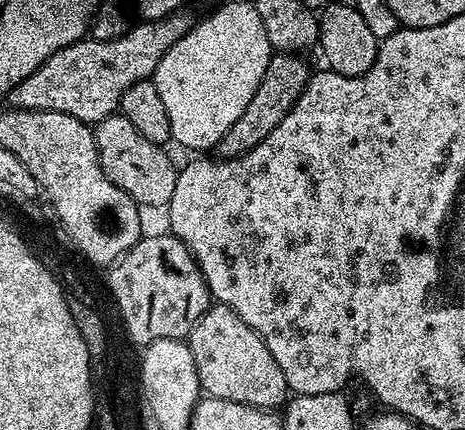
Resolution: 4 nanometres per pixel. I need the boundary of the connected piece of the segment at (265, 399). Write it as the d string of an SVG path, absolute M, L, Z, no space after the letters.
M209 304L208 309L194 323L186 338L190 347L190 355L194 355L194 367L198 371L201 390L209 397L230 399L230 403L242 403L259 409L275 410L289 400L290 390L286 383L286 375L282 375L282 367L278 367L274 355L270 355L270 347L242 318L228 305Z

